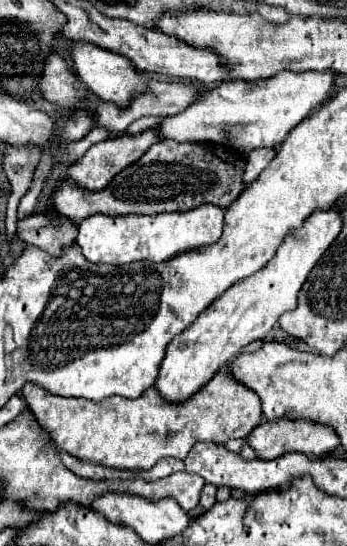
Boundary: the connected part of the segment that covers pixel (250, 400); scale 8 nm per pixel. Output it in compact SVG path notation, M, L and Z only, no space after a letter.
M224 365L216 377L198 393L198 397L192 397L186 401L186 405L162 405L158 401L158 393L154 393L154 387L150 387L146 393L142 393L138 399L124 399L124 397L110 397L106 401L88 401L88 399L66 399L60 395L52 395L46 389L40 389L34 383L26 383L22 389L24 401L28 403L28 409L34 413L38 425L50 435L50 439L56 443L60 451L66 451L82 461L110 467L110 469L152 469L160 459L174 457L174 459L184 459L190 449L200 443L200 441L210 441L216 445L226 445L230 439L240 439L258 425L264 415L260 409L260 399L258 395L248 389L246 385L238 383L228 365Z

